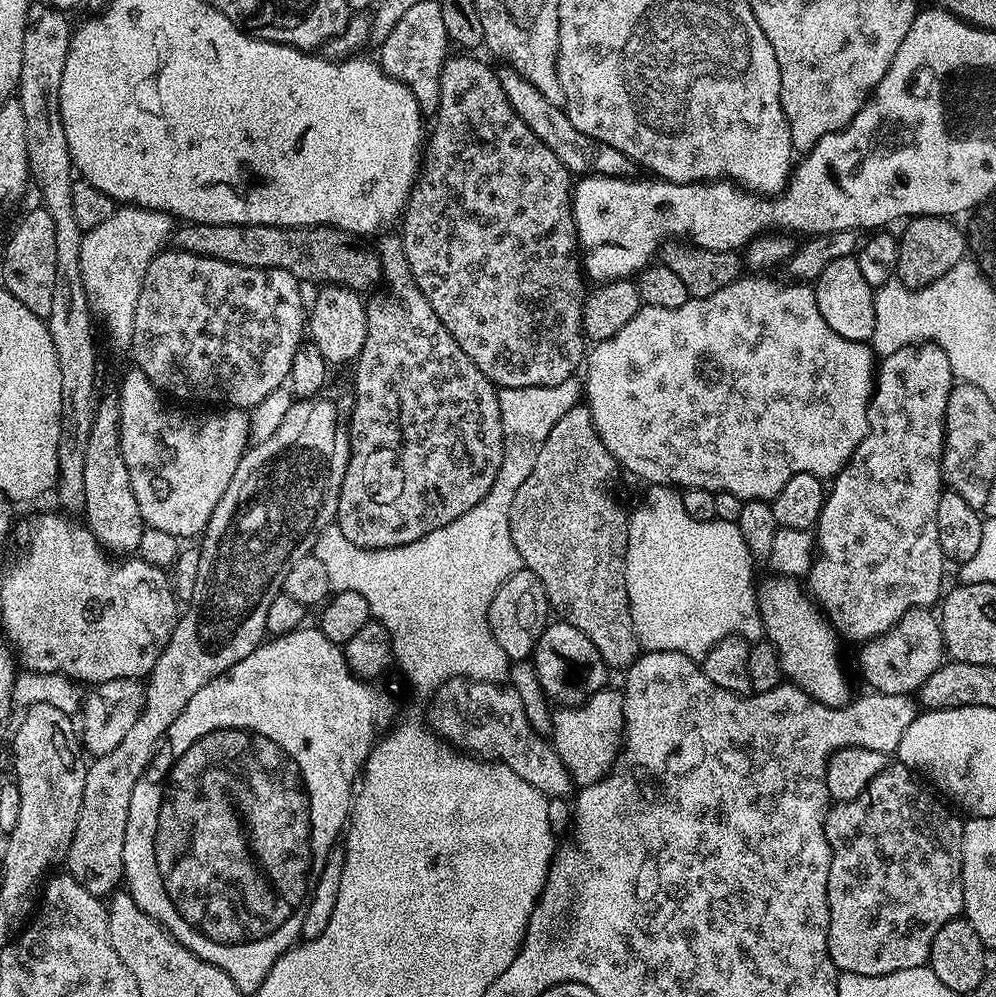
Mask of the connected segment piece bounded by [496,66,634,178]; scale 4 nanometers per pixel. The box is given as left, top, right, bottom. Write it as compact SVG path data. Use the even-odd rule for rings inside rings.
M500 66L496 68L496 77L502 86L502 94L506 94L510 106L514 106L522 122L526 122L526 126L530 126L530 130L534 130L534 134L538 134L538 138L546 142L546 146L550 146L554 158L558 158L558 162L562 162L562 166L566 166L566 170L571 172L573 177L622 176L628 178L633 175L632 160L626 154L622 154L622 150L614 150L614 146L582 134L582 130L578 130L574 122L570 122L568 113L563 108L554 106L554 102L542 98L542 94L538 94L538 90L534 90L532 83L526 82L526 78L518 74L518 70Z

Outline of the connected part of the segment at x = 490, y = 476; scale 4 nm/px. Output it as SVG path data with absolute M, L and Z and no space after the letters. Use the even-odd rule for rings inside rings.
M384 234L379 237L380 245L375 245L374 251L380 258L380 274L382 277L382 289L384 292L377 291L371 301L366 304L366 342L362 350L357 354L354 361L356 377L352 380L352 388L356 391L356 397L352 400L352 420L347 421L348 425L348 465L346 474L342 478L340 494L336 497L338 510L334 521L337 528L342 530L346 542L354 542L354 546L359 548L393 548L394 546L406 546L410 542L418 542L426 534L446 526L446 522L454 522L466 514L494 486L494 478L498 478L498 470L506 458L504 446L504 431L502 430L502 414L498 410L498 389L470 358L454 342L450 330L442 326L438 314L426 302L420 287L416 285L414 274L410 270L410 262L404 253L404 241L399 235L388 236Z

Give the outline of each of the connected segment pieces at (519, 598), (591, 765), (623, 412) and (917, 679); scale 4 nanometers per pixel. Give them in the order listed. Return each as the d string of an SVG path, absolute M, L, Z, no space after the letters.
M521 567L505 577L503 583L497 585L495 596L490 600L487 621L490 622L494 640L506 652L509 661L524 659L527 661L548 627L551 614L551 604L541 578L528 568Z
M612 688L601 689L576 707L557 707L552 716L550 743L572 775L573 785L597 784L620 754L624 743L624 698Z
M741 278L735 280L730 286L722 286L722 290L718 290L714 294L710 294L701 300L689 298L685 304L678 306L678 310L662 310L661 308L641 307L641 310L634 318L630 318L630 322L626 322L626 326L622 326L622 330L618 330L618 334L614 334L614 338L606 338L605 340L596 340L591 345L590 351L586 356L586 372L588 368L588 381L585 379L582 384L583 391L586 393L586 407L590 410L590 414L594 418L594 426L598 430L598 434L602 438L602 442L606 446L606 450L610 450L610 454L614 454L617 465L621 469L624 468L628 472L633 472L640 480L645 480L648 486L675 486L677 489L685 488L705 488L711 492L729 492L738 497L739 500L766 500L771 502L778 494L778 490L782 490L782 486L786 486L786 482L790 482L790 478L794 474L802 474L809 472L821 478L834 478L846 466L848 459L854 454L854 450L858 446L858 442L862 442L862 438L868 432L868 402L872 399L872 389L874 387L874 353L867 343L859 344L850 338L842 338L842 334L834 334L834 330L830 330L830 326L826 326L826 321L822 319L822 314L818 314L818 302L816 301L815 291L807 283L804 282L787 282L788 284L779 284L776 280L760 280L764 278L752 278L756 280L747 280Z
M912 608L890 630L872 640L863 641L860 652L860 672L873 692L882 694L919 693L922 682L946 662L944 635L940 621L929 609Z

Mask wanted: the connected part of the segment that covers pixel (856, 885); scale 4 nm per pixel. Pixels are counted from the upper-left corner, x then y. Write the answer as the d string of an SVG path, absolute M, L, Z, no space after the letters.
M899 762L889 763L887 768L882 770L882 774L878 774L878 778L874 778L874 782L870 782L870 786L866 786L866 790L862 790L862 794L858 794L858 798L850 798L833 803L829 807L826 814L826 822L824 829L826 830L826 842L832 851L830 858L830 874L828 875L828 953L834 962L834 966L841 972L849 972L850 974L858 974L859 976L885 976L886 974L894 974L898 970L910 970L911 968L922 968L928 963L928 955L930 954L930 946L934 946L934 934L938 934L938 930L942 930L942 926L946 926L946 922L957 919L964 910L964 883L962 882L962 838L964 837L964 820L956 817L950 809L949 805L943 799L935 800L926 789L925 785L914 775L911 768L907 768Z

